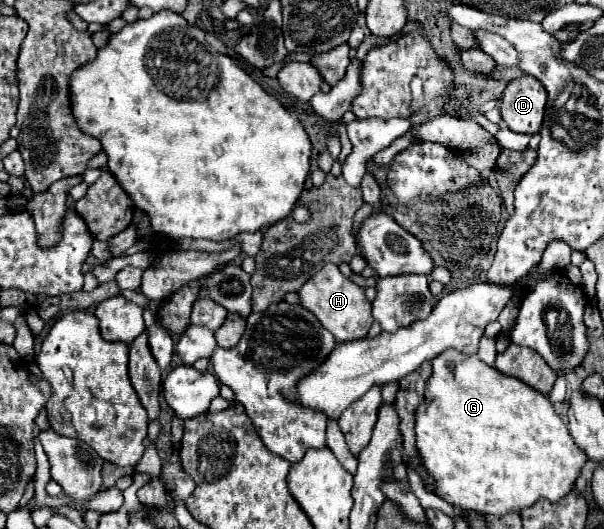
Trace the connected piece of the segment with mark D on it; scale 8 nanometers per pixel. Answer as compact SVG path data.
M534 76L512 80L502 94L504 124L516 132L536 134L544 122L548 94Z

